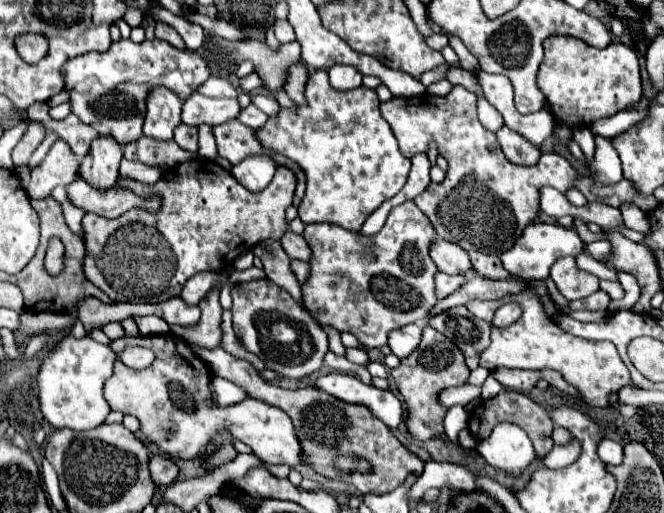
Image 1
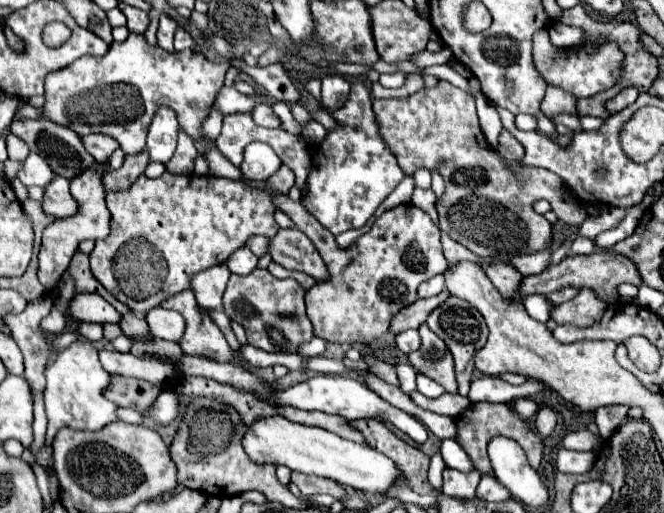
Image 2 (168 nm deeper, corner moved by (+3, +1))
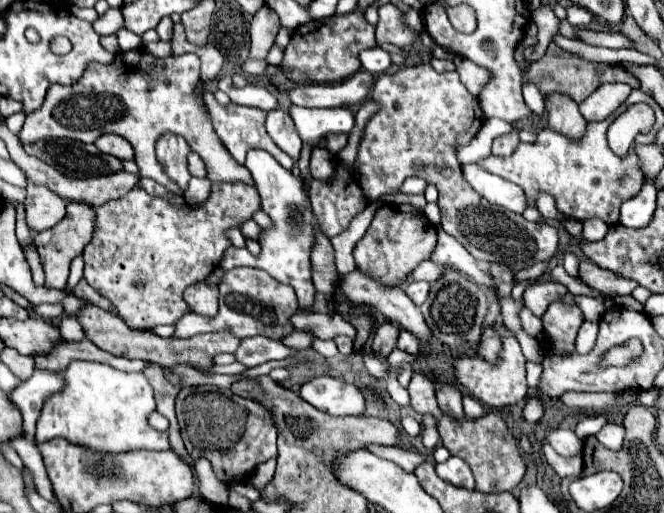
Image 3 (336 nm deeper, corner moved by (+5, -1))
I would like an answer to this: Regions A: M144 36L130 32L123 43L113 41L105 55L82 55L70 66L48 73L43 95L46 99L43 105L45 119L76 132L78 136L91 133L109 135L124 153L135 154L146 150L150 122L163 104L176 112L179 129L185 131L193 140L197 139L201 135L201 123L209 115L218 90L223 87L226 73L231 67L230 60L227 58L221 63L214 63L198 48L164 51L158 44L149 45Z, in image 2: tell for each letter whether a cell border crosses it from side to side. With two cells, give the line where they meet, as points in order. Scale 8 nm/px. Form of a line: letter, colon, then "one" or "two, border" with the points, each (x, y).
A: one

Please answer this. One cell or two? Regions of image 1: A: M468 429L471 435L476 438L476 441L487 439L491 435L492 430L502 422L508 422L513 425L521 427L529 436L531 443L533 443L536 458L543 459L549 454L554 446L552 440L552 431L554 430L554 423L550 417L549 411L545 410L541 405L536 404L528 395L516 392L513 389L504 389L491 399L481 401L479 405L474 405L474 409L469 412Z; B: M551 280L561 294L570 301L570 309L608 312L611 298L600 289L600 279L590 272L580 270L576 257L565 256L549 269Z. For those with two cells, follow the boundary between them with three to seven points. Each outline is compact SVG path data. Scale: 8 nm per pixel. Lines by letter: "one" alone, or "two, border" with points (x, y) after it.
A: one
B: two, border (600, 289), (585, 297), (570, 301)

